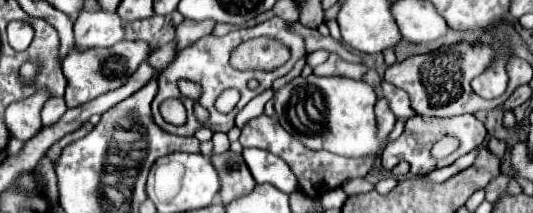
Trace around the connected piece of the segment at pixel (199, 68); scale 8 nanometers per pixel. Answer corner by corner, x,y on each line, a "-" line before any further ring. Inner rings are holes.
271,17
271,19
267,19
267,21
263,21
263,23
255,25
255,27
235,29
235,31
227,33
225,37
215,37
215,35
201,37
201,39
195,41
191,47
181,49
179,55
169,63
169,67
163,69
163,71
157,75
159,91
157,91
155,99
153,99
153,119
155,119
155,123
157,123
159,127
163,127
165,131
175,133
175,135
183,135
183,137
191,137
191,135
201,127
201,123
199,123
199,121
195,119
195,115
193,115
193,105
195,105
195,101
189,99
189,97
183,97
181,91
179,91
179,87
177,87
177,81
179,81
179,79
189,79
189,81
195,81
195,83
201,85
201,97
199,97
197,103
201,103
201,105
211,113
211,117
209,117
209,121
205,123
205,127
209,127
211,131
225,131
225,133
227,133
227,131
233,127
233,123
235,123
235,115
237,115
255,95
259,95
259,93
263,93
265,89
269,89
271,83
273,83
277,77
283,77
285,73
289,73
291,67
295,65
295,61
297,61
301,55
305,55
305,43
303,43
303,39
297,37
297,35
293,35
293,33
289,33
287,27
285,27
285,21
281,21
279,17
-
253,37
269,37
269,39
279,41
281,45
289,47
291,59
289,59
283,67
277,67
277,69
273,69
273,71
237,71
237,69
233,69
231,63
229,63
229,57
231,57
233,49
235,49
237,45
241,45
243,41
249,41
249,39
253,39
-
249,79
257,79
257,81
259,81
257,91
251,91
251,89
247,87
247,81
249,81
-
229,87
237,89
237,91
241,93
241,99
239,99
237,107
235,107
231,113
221,113
221,111
217,111
213,105
215,105
217,97
219,97
225,89
229,89
-
171,97
181,99
183,105
187,107
187,123
185,123
185,125
169,125
169,123
163,121
163,117
159,115
159,105
161,105
161,101
171,99

